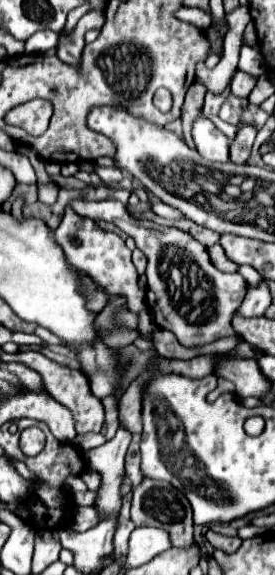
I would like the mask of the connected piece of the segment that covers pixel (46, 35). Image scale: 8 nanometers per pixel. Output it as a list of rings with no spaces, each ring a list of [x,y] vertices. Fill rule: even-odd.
[[[39,31],[25,41],[25,53],[43,53],[47,49],[53,49],[57,41],[59,41],[59,35],[55,31]]]

